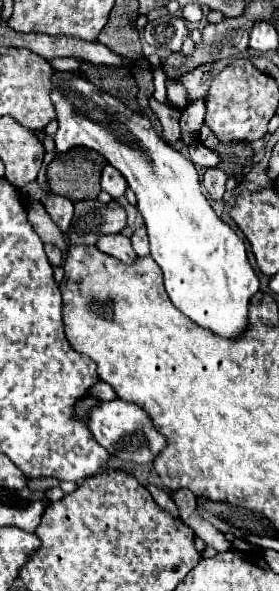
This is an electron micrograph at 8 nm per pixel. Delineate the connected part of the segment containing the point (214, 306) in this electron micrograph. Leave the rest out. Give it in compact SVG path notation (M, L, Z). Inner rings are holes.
M53 69L49 97L55 105L59 127L55 149L43 158L36 179L41 188L51 193L45 171L59 153L73 147L99 151L121 171L137 197L137 209L149 231L151 257L163 271L165 289L173 305L219 337L239 337L247 329L247 307L249 299L259 291L259 279L247 261L243 241L217 217L203 195L195 165L161 139L147 115L131 109L73 71Z

